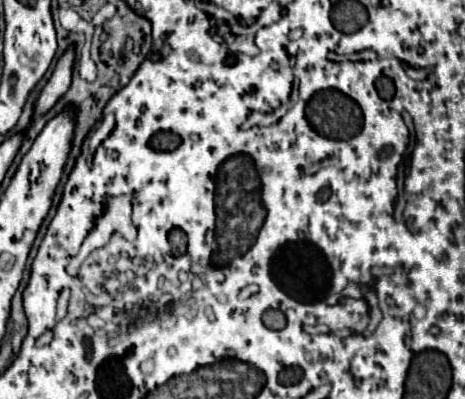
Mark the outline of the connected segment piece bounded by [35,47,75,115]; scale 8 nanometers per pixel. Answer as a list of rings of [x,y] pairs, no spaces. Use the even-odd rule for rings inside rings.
[[[69,47],[69,49],[65,51],[65,55],[59,59],[57,69],[53,71],[51,79],[49,79],[47,85],[43,87],[43,91],[41,91],[39,99],[37,99],[37,105],[35,105],[35,115],[47,113],[47,111],[57,103],[57,99],[69,89],[73,59],[75,59],[75,53],[73,53],[73,47]]]

